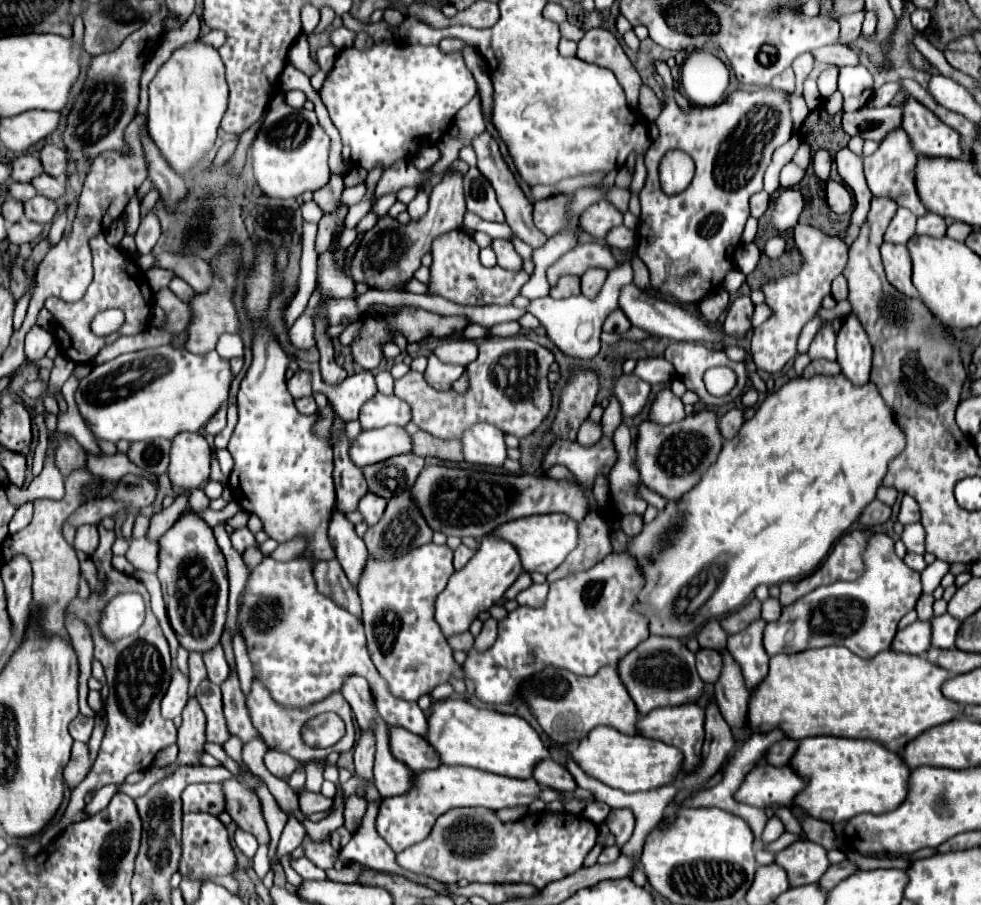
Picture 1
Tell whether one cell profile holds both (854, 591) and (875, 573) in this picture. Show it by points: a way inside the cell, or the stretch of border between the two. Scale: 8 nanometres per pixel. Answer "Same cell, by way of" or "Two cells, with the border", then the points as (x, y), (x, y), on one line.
Same cell, by way of (867, 586)

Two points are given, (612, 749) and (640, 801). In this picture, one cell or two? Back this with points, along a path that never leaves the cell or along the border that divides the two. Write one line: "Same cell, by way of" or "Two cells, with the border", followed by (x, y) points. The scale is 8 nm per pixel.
Two cells, with the border (598, 780), (606, 784), (606, 786), (610, 786), (610, 788), (615, 788), (625, 793), (652, 791), (654, 788), (664, 787)

